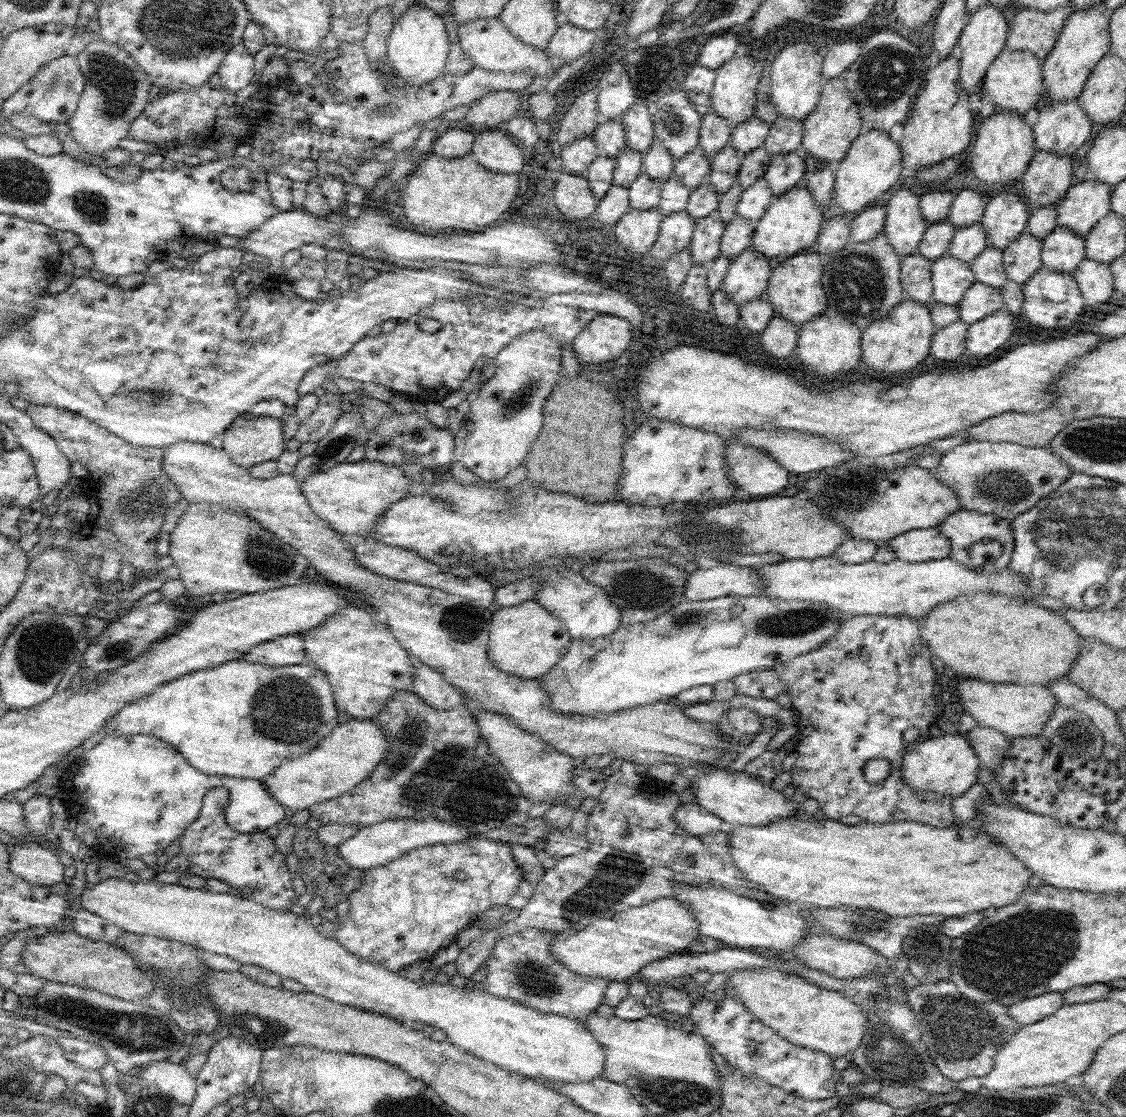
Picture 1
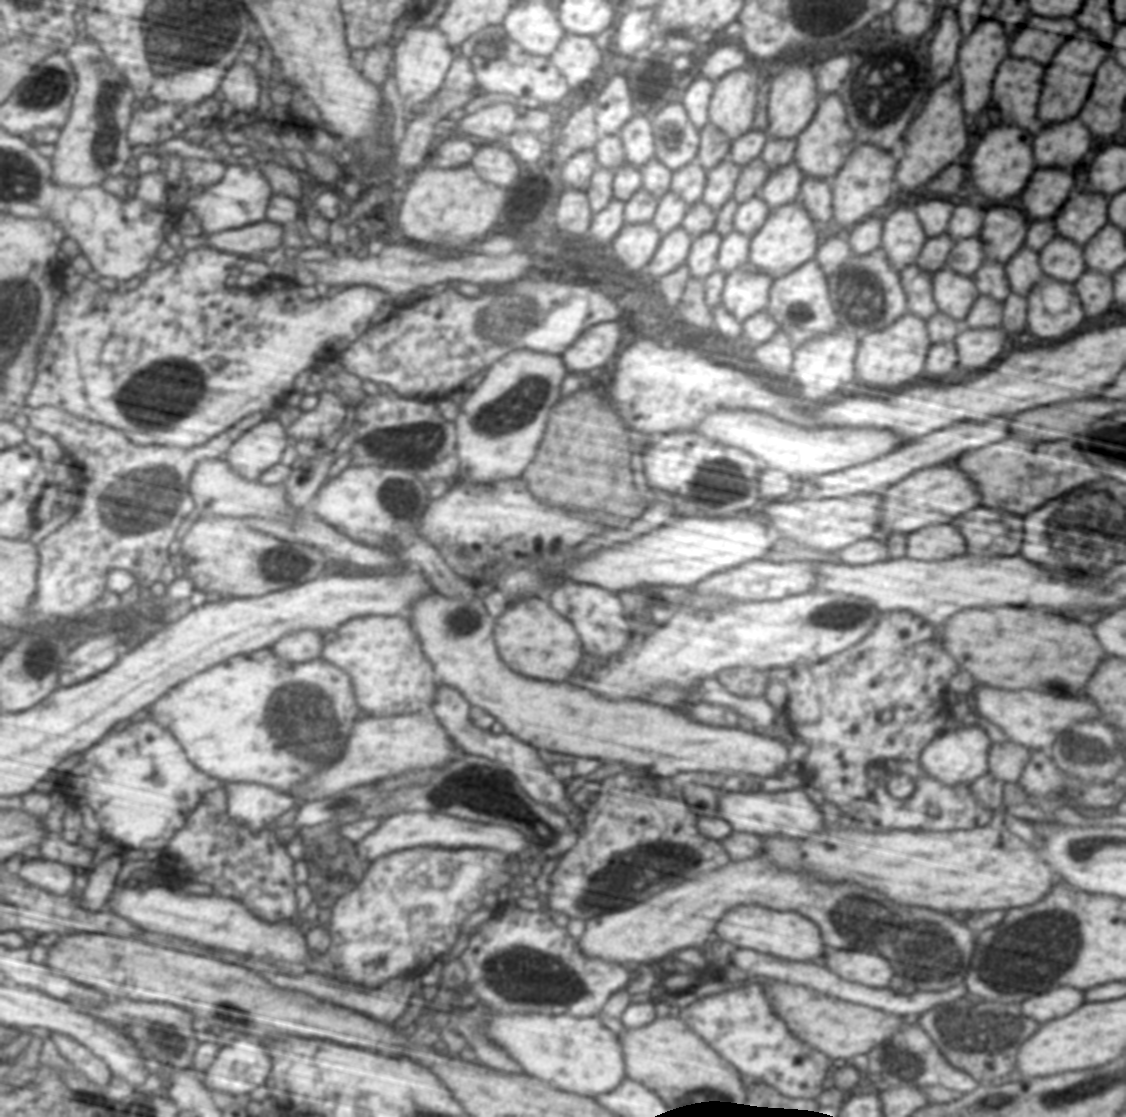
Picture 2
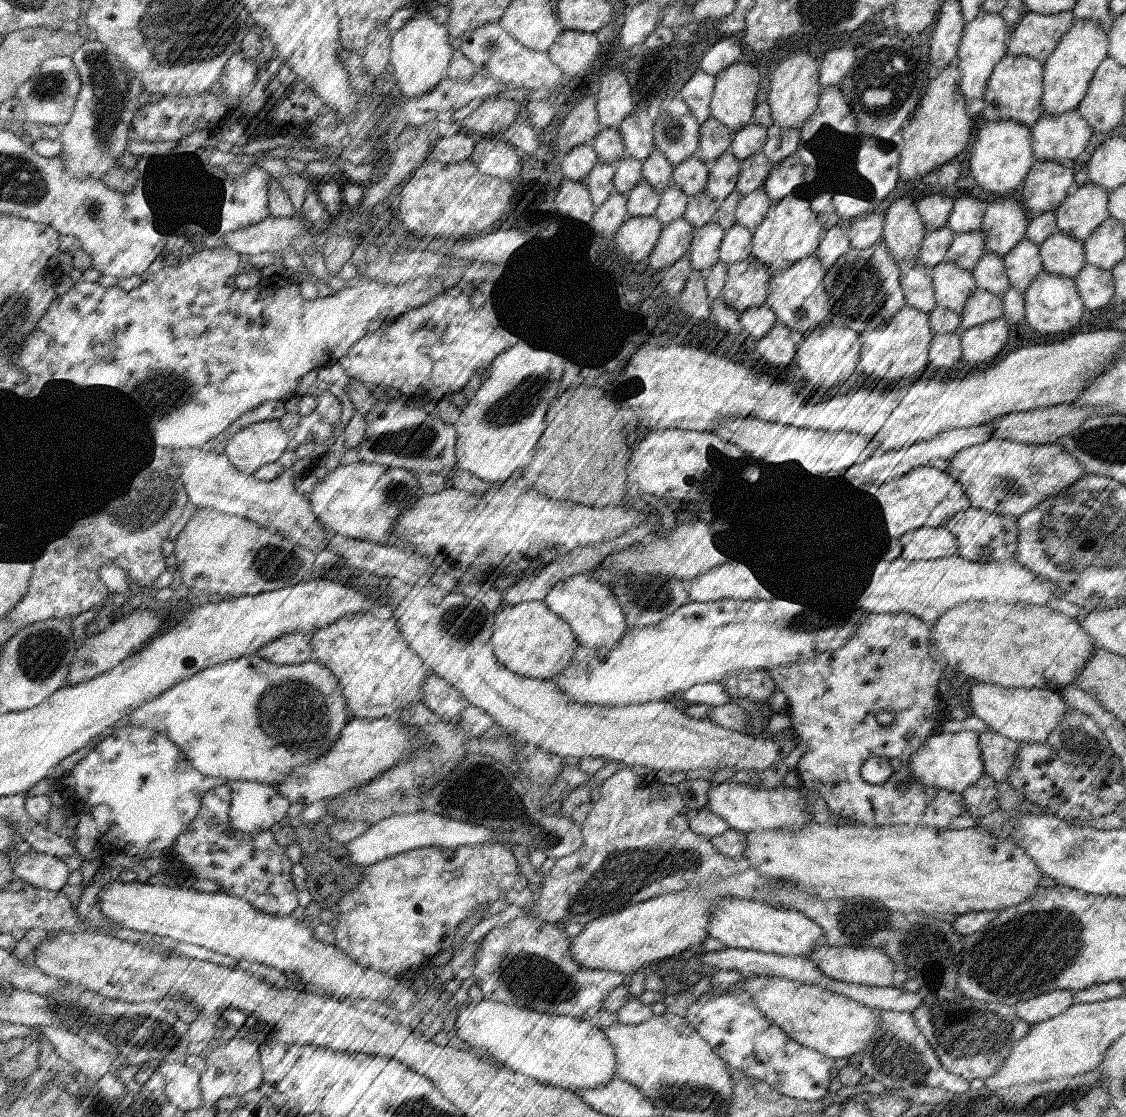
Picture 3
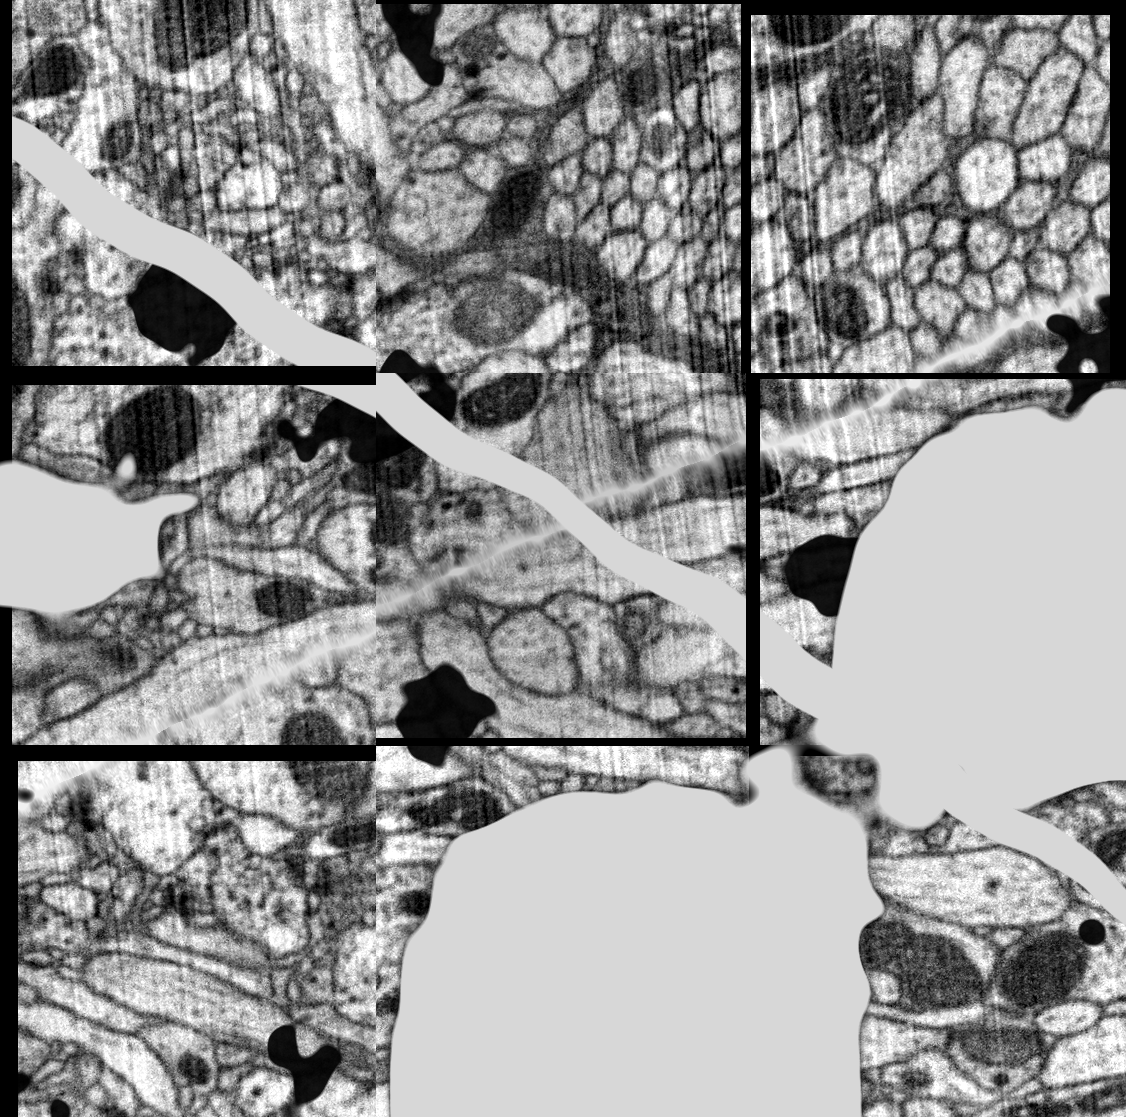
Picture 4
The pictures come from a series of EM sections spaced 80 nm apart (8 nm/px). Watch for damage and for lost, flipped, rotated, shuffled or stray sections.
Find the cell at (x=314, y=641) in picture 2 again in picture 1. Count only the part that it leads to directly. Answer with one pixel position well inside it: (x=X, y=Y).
(x=286, y=651)

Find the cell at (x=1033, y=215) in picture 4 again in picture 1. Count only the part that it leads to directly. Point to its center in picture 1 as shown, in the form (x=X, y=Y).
(x=1047, y=178)

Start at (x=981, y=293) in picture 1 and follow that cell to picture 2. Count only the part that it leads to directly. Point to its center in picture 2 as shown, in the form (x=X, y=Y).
(x=985, y=313)

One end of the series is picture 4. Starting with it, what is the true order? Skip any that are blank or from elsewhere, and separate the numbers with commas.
4, 2, 3, 1

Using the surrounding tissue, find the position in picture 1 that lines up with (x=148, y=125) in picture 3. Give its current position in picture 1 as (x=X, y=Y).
(x=148, y=125)

